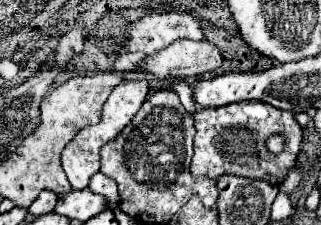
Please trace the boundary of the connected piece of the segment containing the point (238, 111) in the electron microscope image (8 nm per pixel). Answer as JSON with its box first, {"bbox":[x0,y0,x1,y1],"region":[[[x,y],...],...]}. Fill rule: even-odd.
{"bbox":[191,102,303,186],"region":[[[235,102],[221,108],[203,108],[193,114],[195,118],[195,156],[191,160],[191,174],[197,176],[209,176],[219,178],[221,174],[235,174],[235,176],[247,176],[247,178],[261,178],[265,182],[271,182],[273,186],[279,186],[287,172],[295,166],[297,154],[301,152],[301,140],[303,130],[299,122],[293,118],[293,112],[279,110],[275,106],[267,106],[265,102]],[[233,132],[245,132],[253,140],[253,154],[249,156],[249,142],[231,142]],[[271,134],[283,134],[287,136],[287,148],[281,154],[271,154],[265,146],[267,136]]]}

